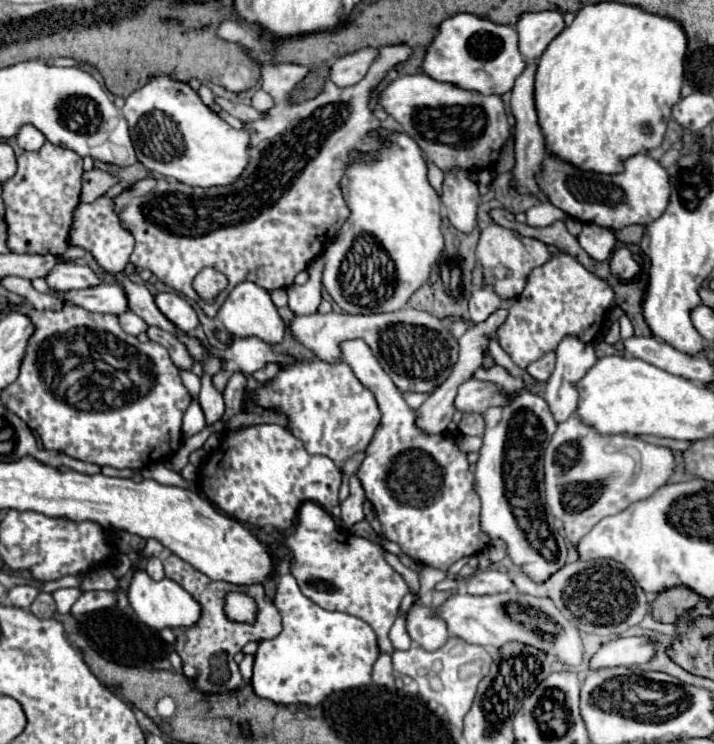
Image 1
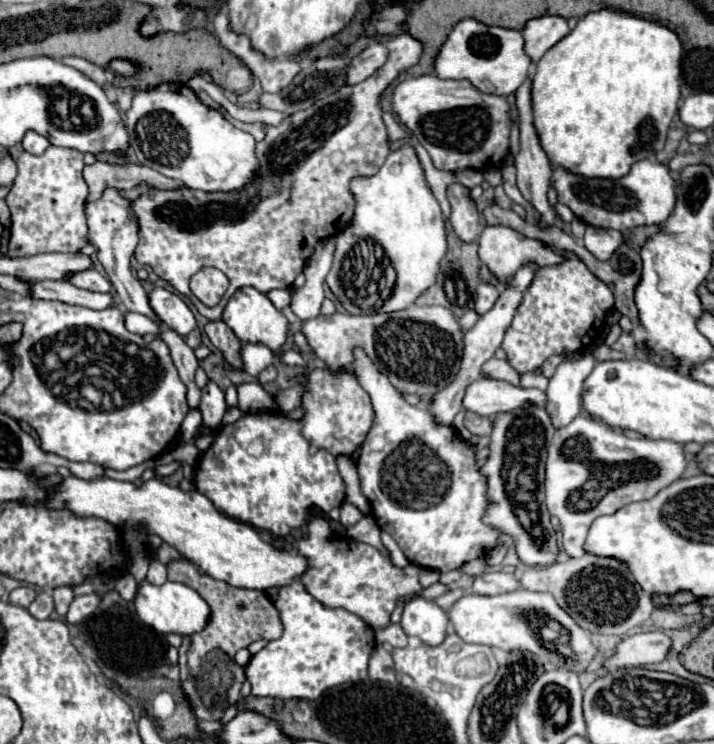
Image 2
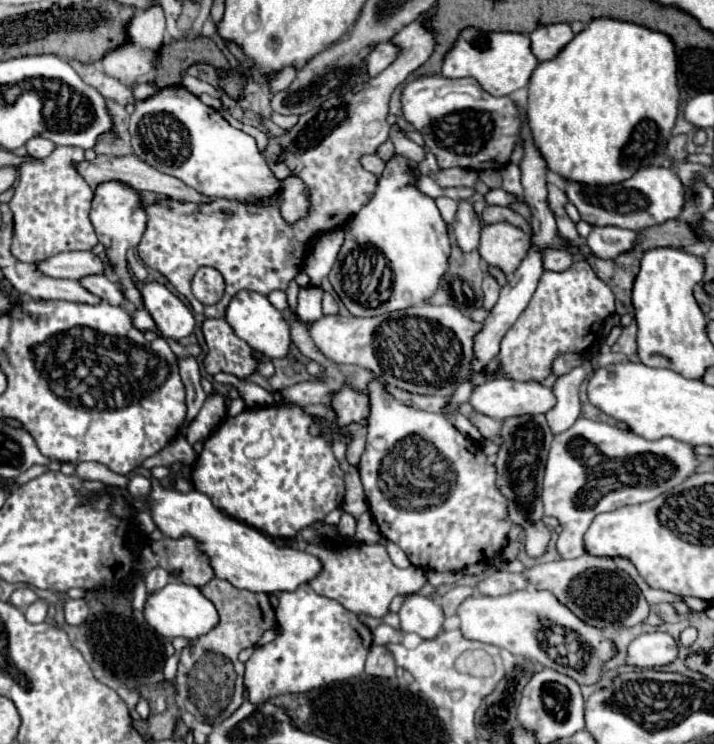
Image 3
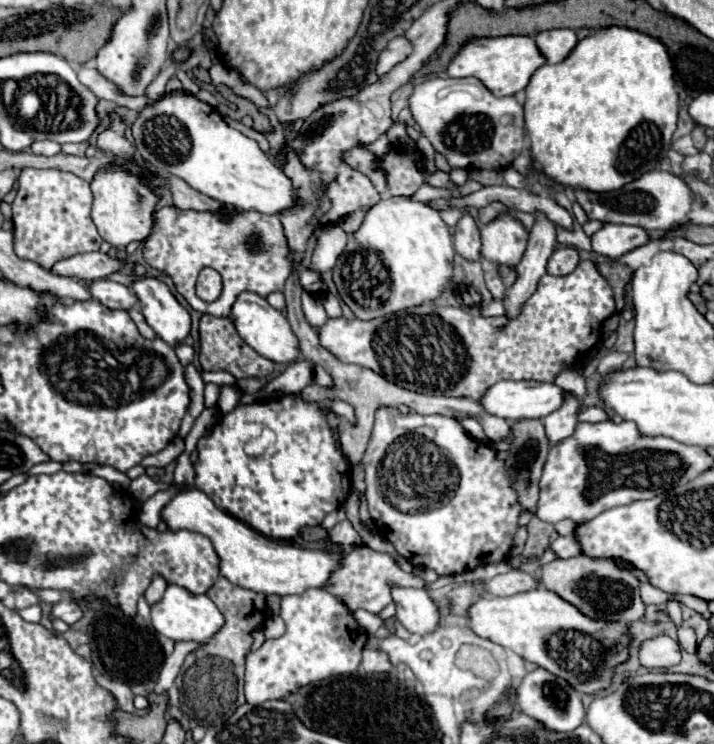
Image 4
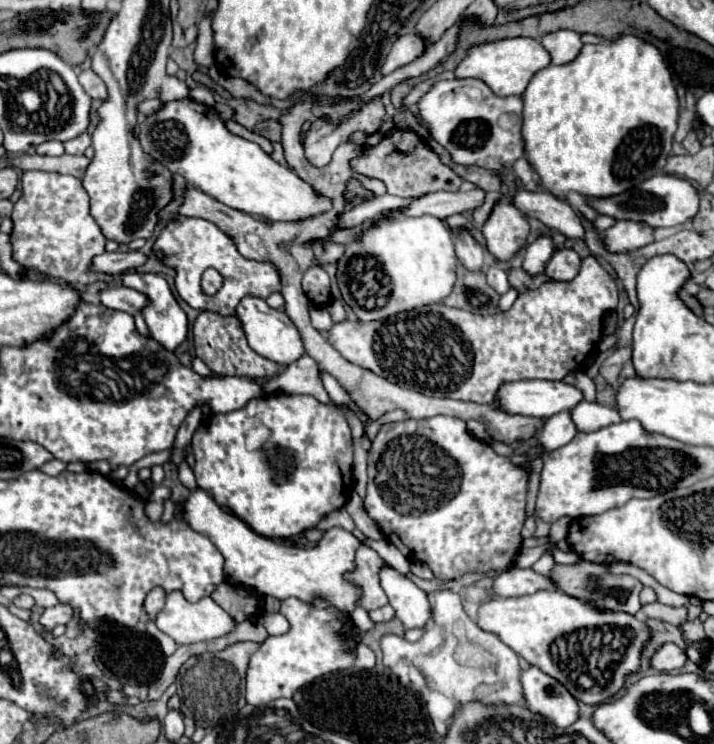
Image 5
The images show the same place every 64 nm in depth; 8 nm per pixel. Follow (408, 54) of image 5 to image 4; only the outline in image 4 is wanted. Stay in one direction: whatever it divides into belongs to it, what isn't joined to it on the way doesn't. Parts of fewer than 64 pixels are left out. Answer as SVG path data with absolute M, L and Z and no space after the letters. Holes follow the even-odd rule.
M398 36L396 40L390 40L388 46L384 48L384 52L380 52L380 56L378 56L376 74L384 76L388 70L392 70L392 66L402 62L410 52L412 52L412 46L404 36Z

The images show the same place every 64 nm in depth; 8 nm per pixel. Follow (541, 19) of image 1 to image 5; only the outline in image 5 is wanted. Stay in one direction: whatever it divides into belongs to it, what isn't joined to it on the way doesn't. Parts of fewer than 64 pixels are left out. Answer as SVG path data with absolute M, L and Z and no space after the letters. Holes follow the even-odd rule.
M558 30L558 32L544 34L540 38L540 44L550 54L552 64L568 64L568 62L572 62L578 56L580 48L582 48L580 34L572 32L572 30Z

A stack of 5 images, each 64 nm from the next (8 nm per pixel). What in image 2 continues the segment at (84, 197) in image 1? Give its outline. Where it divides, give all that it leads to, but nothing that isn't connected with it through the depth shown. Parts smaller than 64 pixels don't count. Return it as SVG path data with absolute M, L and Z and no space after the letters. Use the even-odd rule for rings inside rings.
M106 162L84 166L84 180L88 184L88 202L98 200L104 188L134 188L140 182L162 190L182 188L176 180L166 178L148 166L110 166Z

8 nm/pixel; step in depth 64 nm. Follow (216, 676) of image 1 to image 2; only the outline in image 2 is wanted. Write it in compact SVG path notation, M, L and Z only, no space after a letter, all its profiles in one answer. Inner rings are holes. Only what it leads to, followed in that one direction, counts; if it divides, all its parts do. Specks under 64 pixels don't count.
M172 560L168 562L168 580L182 582L194 588L210 606L210 620L204 630L184 636L180 652L180 682L188 690L190 696L196 698L196 714L200 718L214 718L220 720L228 708L234 708L240 700L240 690L246 680L244 670L234 662L234 654L240 648L246 648L250 642L264 638L276 640L282 636L280 612L268 600L262 590L248 590L248 588L232 588L220 580L210 578L208 574L200 572L188 560Z

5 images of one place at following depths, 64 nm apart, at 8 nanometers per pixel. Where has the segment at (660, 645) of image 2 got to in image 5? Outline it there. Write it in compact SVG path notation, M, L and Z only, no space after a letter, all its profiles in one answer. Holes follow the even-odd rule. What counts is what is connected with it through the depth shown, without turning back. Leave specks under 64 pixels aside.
M666 642L664 646L660 646L654 656L650 658L650 666L660 670L660 672L670 672L670 670L678 670L682 668L686 662L686 652L680 650L676 644Z

